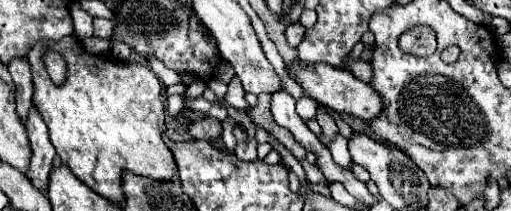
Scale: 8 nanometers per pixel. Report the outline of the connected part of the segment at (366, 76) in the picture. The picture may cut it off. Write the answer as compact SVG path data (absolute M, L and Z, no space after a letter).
M348 57L348 61L346 61L346 69L350 71L350 73L354 73L358 79L364 79L366 83L370 83L372 81L372 69L370 69L370 63L368 61L352 61L350 57Z

